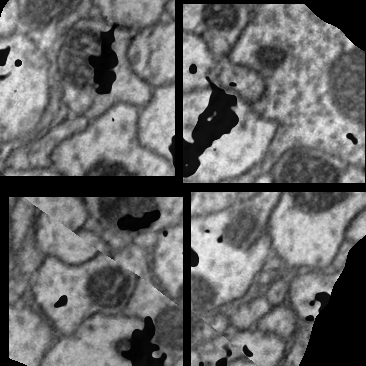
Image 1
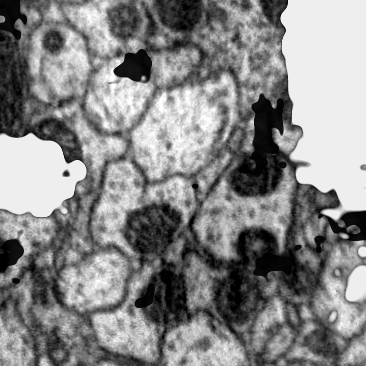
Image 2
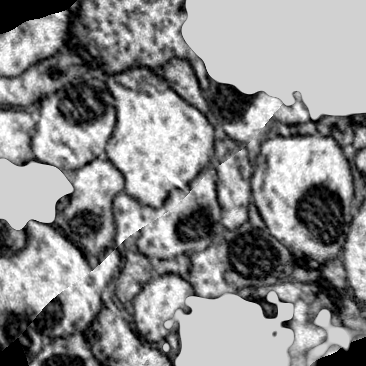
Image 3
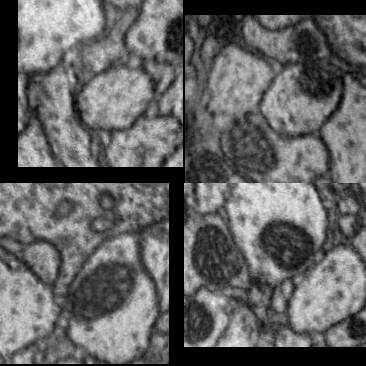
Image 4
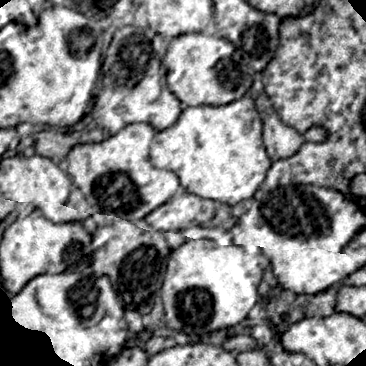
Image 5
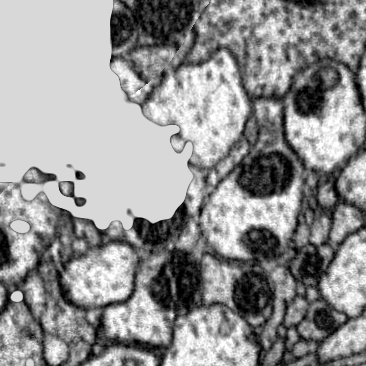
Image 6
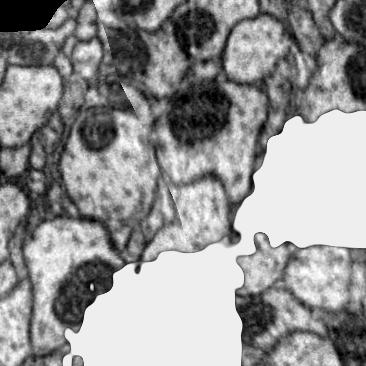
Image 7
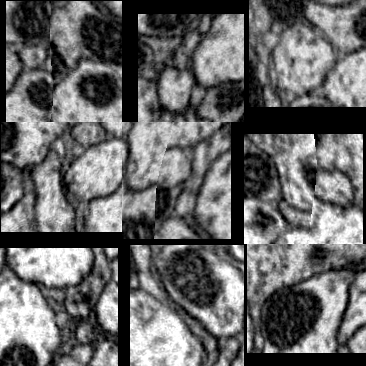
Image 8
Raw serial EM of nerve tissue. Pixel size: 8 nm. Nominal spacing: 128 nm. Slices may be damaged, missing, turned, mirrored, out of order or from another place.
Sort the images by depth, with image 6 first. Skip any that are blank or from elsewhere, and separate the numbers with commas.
6, 2, 1, 7, 8, 5, 4, 3

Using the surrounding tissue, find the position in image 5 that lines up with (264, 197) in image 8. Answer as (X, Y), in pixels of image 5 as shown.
(247, 64)

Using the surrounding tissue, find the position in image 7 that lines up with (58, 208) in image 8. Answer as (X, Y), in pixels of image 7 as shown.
(287, 4)

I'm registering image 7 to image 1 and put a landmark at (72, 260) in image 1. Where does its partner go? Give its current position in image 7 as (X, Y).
(240, 28)

